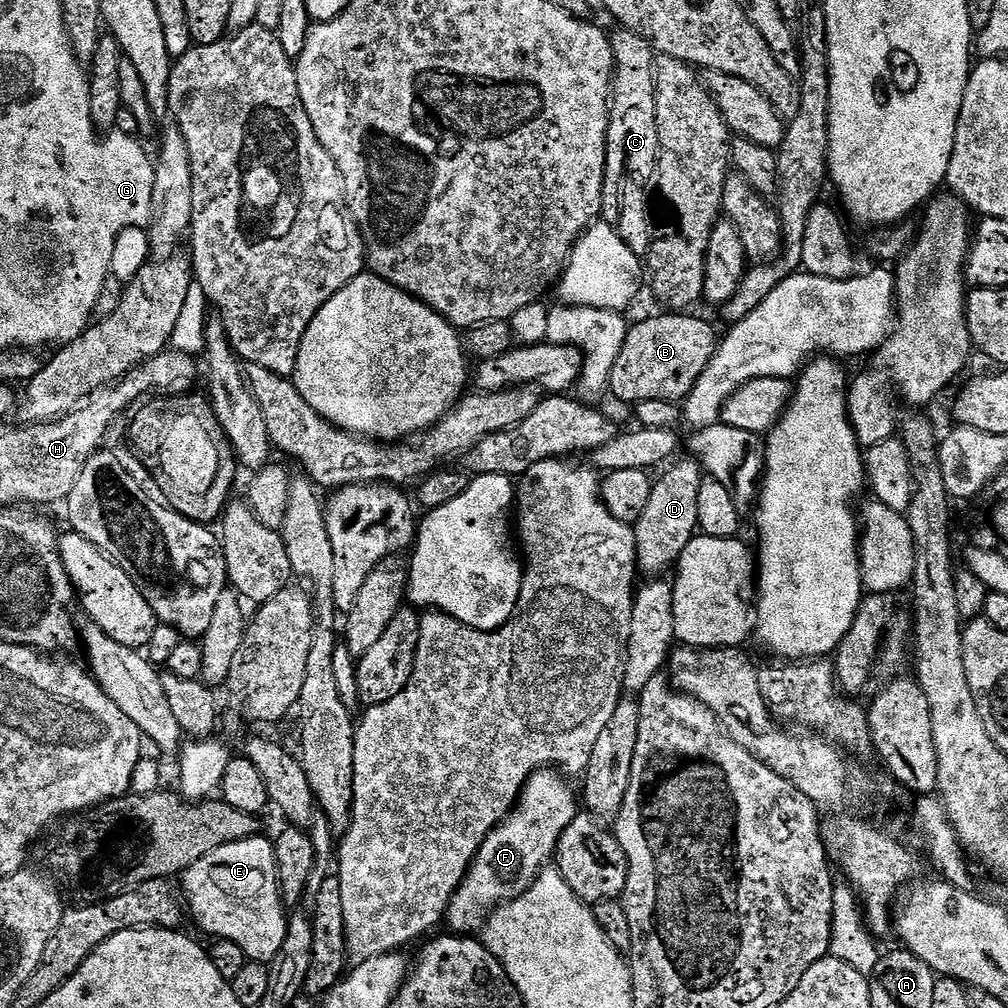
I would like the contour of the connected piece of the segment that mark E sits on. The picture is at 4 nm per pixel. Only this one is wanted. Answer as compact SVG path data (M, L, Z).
M267 835L251 836L242 842L230 842L230 846L218 846L214 854L206 854L188 871L183 873L182 895L187 911L208 938L238 942L249 960L270 962L282 950L288 933L288 917L284 899L280 897L280 883L276 873L276 849Z

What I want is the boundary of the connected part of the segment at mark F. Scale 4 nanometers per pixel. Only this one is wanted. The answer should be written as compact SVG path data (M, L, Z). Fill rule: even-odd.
M539 768L520 791L520 798L508 817L488 835L468 873L452 896L446 913L446 924L456 934L476 934L485 920L502 904L518 899L540 876L556 855L556 847L570 822L578 814L578 792L571 788L563 771Z

